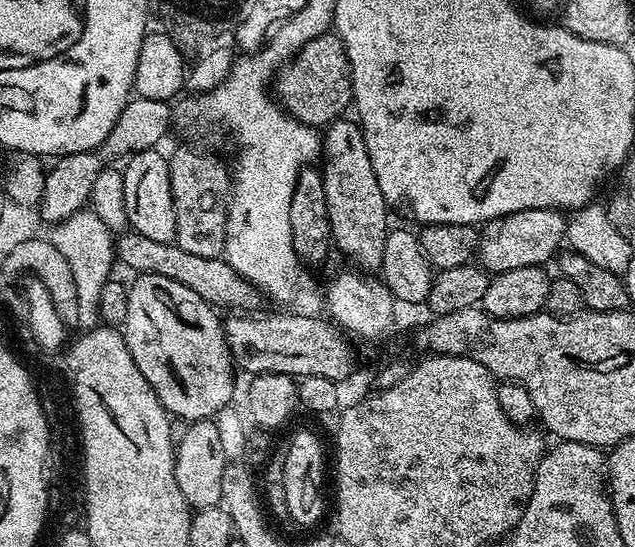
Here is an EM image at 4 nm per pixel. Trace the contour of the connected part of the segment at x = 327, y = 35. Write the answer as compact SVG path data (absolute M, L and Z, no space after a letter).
M331 30L325 32L324 34L320 34L316 38L312 38L312 42L308 42L302 47L301 52L295 55L294 59L290 61L289 64L285 65L281 69L280 75L276 80L276 88L278 84L278 92L276 91L277 99L280 101L283 108L286 109L290 115L295 116L299 122L302 124L309 124L312 128L321 129L323 126L331 124L333 120L339 119L343 115L342 112L345 108L349 109L351 105L354 103L354 87L352 86L352 78L350 77L350 63L348 62L348 54L346 53L346 47L344 46L344 42L338 37L338 33Z

